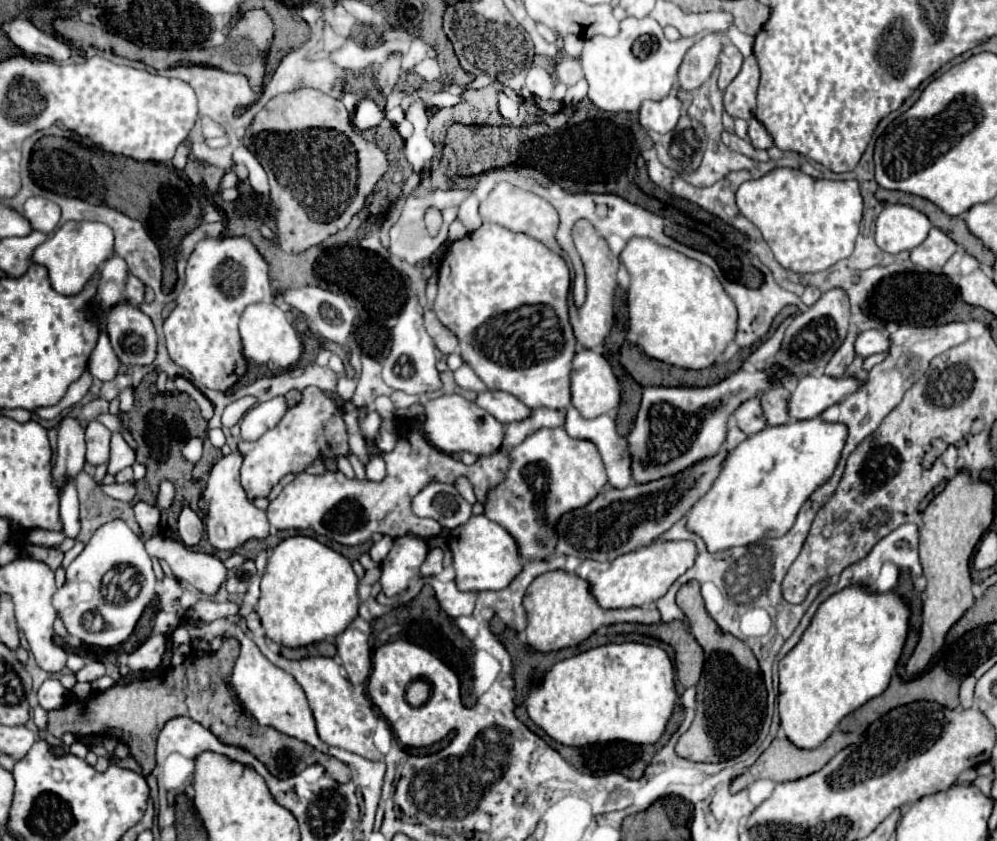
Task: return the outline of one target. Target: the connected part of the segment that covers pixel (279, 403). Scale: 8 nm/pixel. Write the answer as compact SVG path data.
M283 395L259 403L257 407L249 409L241 419L241 439L243 441L259 439L265 431L273 429L283 419L285 413L287 413L287 399Z

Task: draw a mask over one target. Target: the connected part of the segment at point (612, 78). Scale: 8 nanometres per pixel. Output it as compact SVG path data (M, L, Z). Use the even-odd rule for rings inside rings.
M651 17L623 19L619 35L595 35L585 39L581 67L589 81L587 97L603 111L637 111L645 99L659 101L667 97L689 45L687 39L669 41L663 35L661 25Z

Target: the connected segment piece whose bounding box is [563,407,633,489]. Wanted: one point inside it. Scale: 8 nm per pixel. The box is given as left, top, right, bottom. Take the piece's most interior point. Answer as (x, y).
(614, 449)

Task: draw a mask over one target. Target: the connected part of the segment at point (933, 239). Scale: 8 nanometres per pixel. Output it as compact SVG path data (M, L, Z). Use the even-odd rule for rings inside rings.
M933 227L929 231L929 237L911 251L911 261L919 267L933 269L937 265L943 265L957 251L957 247L959 245L955 245L955 241L947 237L947 233Z

